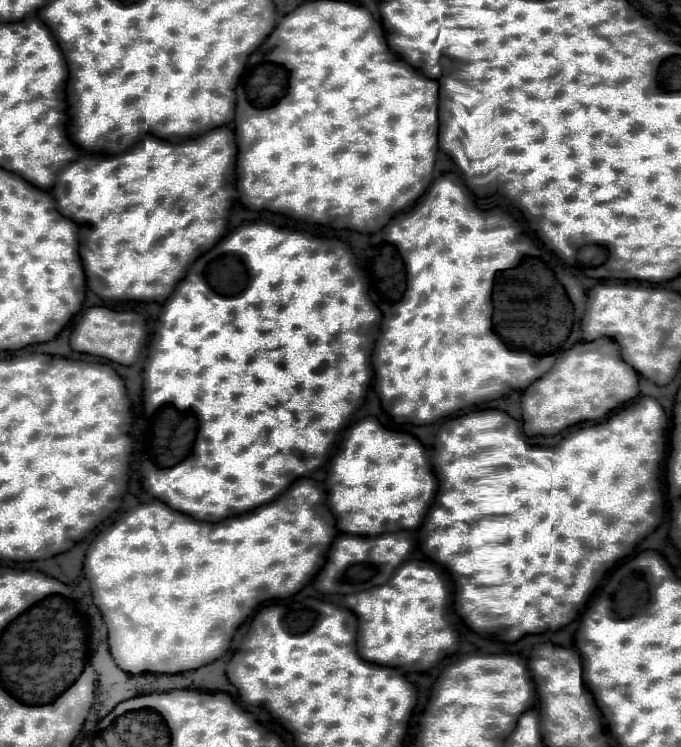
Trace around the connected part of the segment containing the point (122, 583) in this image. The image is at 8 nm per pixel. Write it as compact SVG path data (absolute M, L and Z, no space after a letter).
M301 479L290 488L293 489L284 492L277 500L263 505L261 509L255 509L247 515L237 515L237 517L229 517L219 523L205 523L205 525L197 525L197 521L193 517L177 513L177 511L169 509L167 505L161 505L161 501L151 501L147 505L139 505L122 514L116 522L109 526L109 529L98 535L87 549L85 563L83 563L83 575L91 585L93 603L101 611L103 621L107 625L109 653L121 671L125 671L129 675L145 675L145 673L179 675L185 671L199 669L205 665L205 662L210 663L217 660L227 652L235 629L239 629L241 623L255 613L259 603L265 603L269 599L287 599L287 597L291 597L291 593L297 593L299 589L303 589L317 575L317 569L321 569L321 561L325 559L325 549L329 549L333 537L337 535L333 519L327 519L333 515L331 515L331 511L327 511L327 507L323 507L323 497L321 497L321 493L315 491L321 490L320 486L314 481Z

